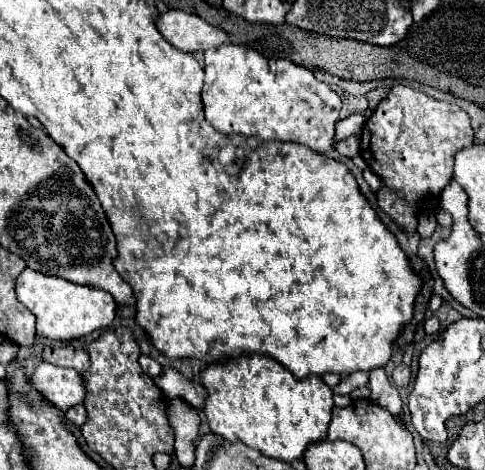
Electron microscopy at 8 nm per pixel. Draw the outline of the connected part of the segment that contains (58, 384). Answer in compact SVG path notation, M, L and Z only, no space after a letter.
M45 361L33 371L31 381L45 395L45 399L55 403L63 411L81 405L87 397L85 379L69 367L59 367Z

